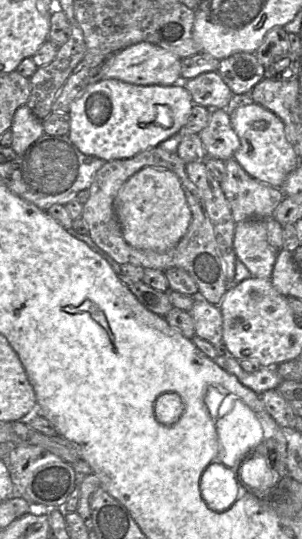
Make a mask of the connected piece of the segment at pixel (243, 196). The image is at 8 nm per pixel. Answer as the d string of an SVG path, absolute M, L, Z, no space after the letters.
M233 157L225 162L226 176L222 190L237 223L247 219L270 219L285 195L275 188L251 177Z

